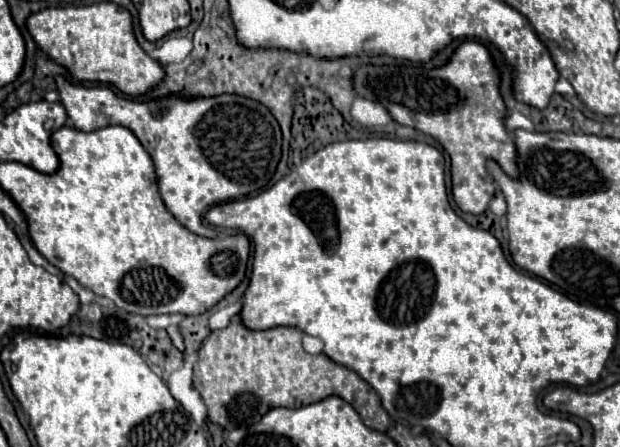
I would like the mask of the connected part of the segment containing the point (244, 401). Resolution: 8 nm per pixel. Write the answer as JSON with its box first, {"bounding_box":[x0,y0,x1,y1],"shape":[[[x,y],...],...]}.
{"bounding_box":[194,315,390,431],"shape":[[[238,315],[232,319],[232,323],[226,329],[212,331],[210,337],[202,343],[200,359],[194,365],[194,387],[198,389],[198,393],[202,395],[206,407],[208,407],[208,419],[212,423],[218,423],[226,431],[232,431],[232,429],[242,427],[242,425],[250,427],[250,425],[258,423],[260,417],[274,407],[310,405],[310,403],[322,401],[324,397],[342,395],[342,393],[344,393],[344,399],[348,403],[352,403],[354,409],[360,411],[362,419],[366,419],[370,427],[386,431],[388,423],[390,423],[390,417],[386,417],[384,411],[382,411],[380,397],[376,393],[372,395],[370,385],[358,373],[352,373],[348,367],[334,363],[330,357],[326,357],[322,353],[320,355],[310,355],[310,353],[304,351],[300,329],[296,329],[296,327],[274,327],[274,329],[268,329],[268,331],[252,331],[242,323],[242,319]]]}

